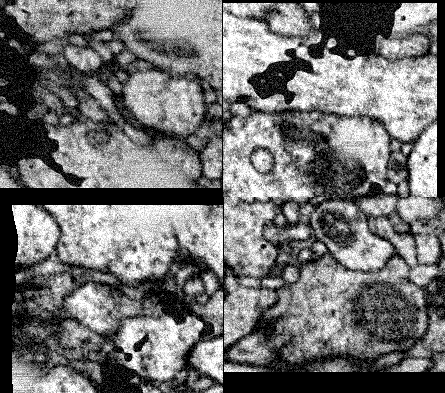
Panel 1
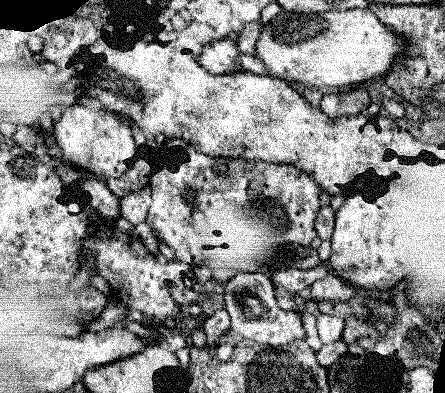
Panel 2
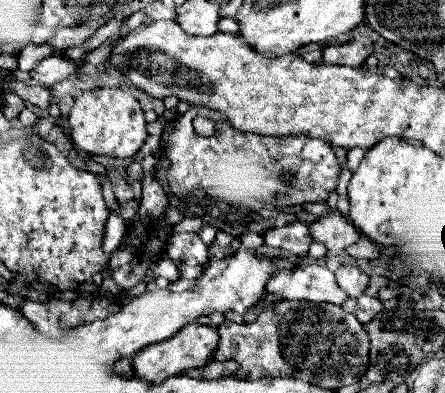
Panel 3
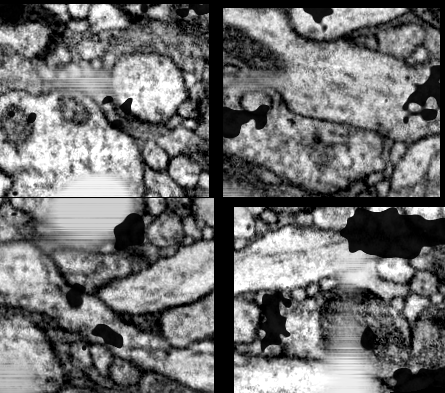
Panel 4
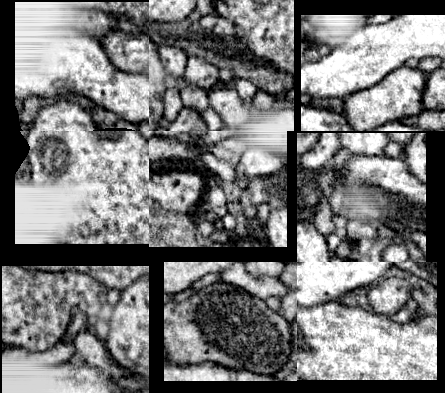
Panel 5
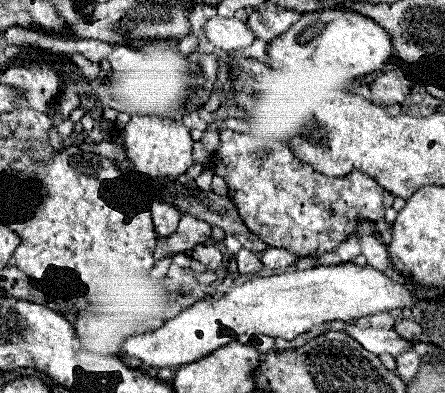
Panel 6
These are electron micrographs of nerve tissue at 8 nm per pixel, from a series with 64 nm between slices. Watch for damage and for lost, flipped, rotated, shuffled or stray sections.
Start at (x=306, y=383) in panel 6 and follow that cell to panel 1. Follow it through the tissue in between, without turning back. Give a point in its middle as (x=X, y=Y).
(x=335, y=312)

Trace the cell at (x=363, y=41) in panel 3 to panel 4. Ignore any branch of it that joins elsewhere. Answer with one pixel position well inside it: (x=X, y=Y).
(x=400, y=42)

